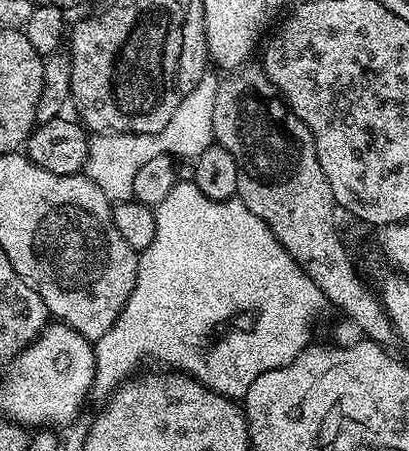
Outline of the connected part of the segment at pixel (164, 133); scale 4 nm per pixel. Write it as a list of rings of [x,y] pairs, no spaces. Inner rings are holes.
[[[213,72],[203,74],[193,91],[181,100],[181,104],[173,112],[169,124],[161,132],[153,134],[97,134],[88,141],[87,163],[84,166],[84,171],[87,177],[101,188],[101,192],[107,198],[111,197],[111,192],[125,192],[125,178],[131,178],[131,183],[134,183],[134,177],[137,174],[131,174],[131,162],[141,162],[141,165],[146,165],[154,157],[165,154],[185,156],[187,158],[184,159],[193,160],[205,148],[214,143],[214,101],[217,100],[220,79],[218,75],[216,77],[213,74]]]

